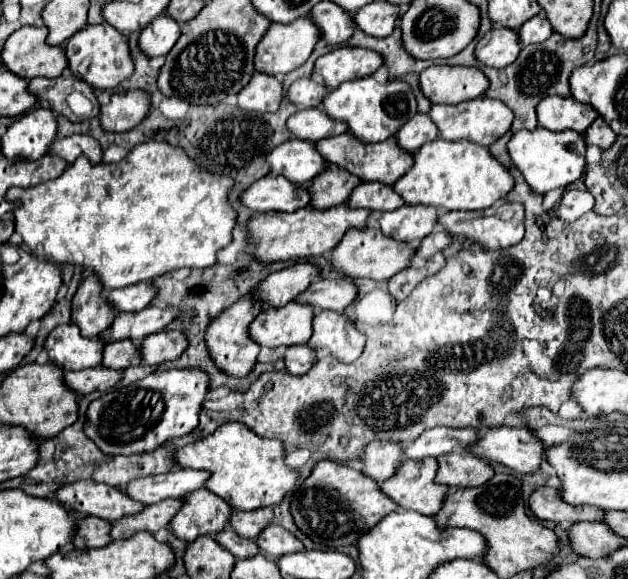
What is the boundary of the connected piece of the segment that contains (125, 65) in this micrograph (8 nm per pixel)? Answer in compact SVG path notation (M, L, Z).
M108 23L100 25L86 25L82 27L66 47L66 57L70 63L70 69L74 71L74 65L90 65L84 75L80 75L82 81L88 81L92 87L98 89L114 89L126 79L132 77L134 73L134 63L130 57L130 47L128 47L128 35L120 33Z

